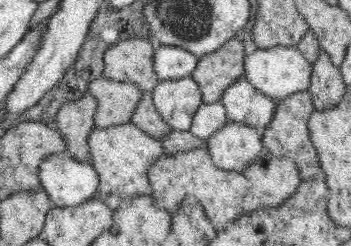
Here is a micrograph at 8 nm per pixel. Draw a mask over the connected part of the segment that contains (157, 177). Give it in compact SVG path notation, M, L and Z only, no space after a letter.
M196 147L176 154L165 153L148 168L148 178L154 189L154 201L168 211L176 211L186 195L194 195L206 209L206 215L216 229L220 229L224 223L232 223L232 219L238 219L238 215L244 215L241 205L249 191L248 181L240 172L216 167L207 148Z

